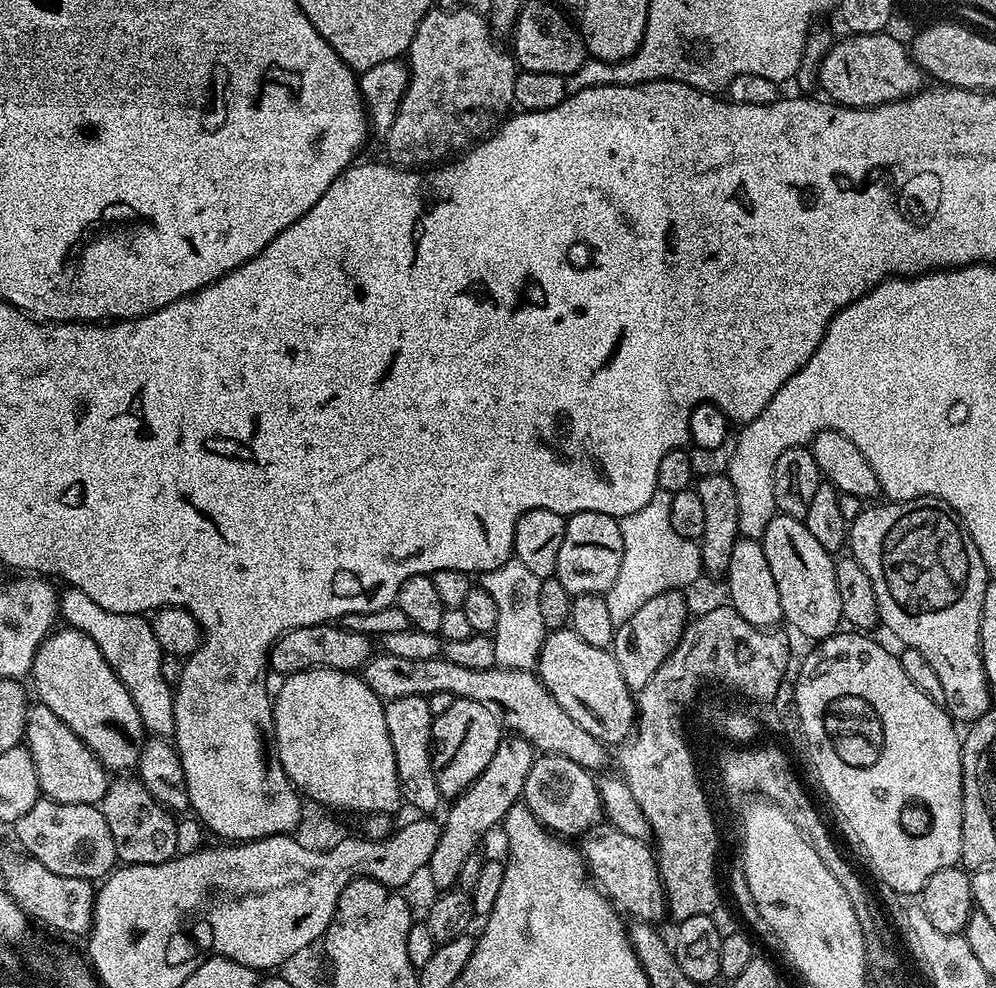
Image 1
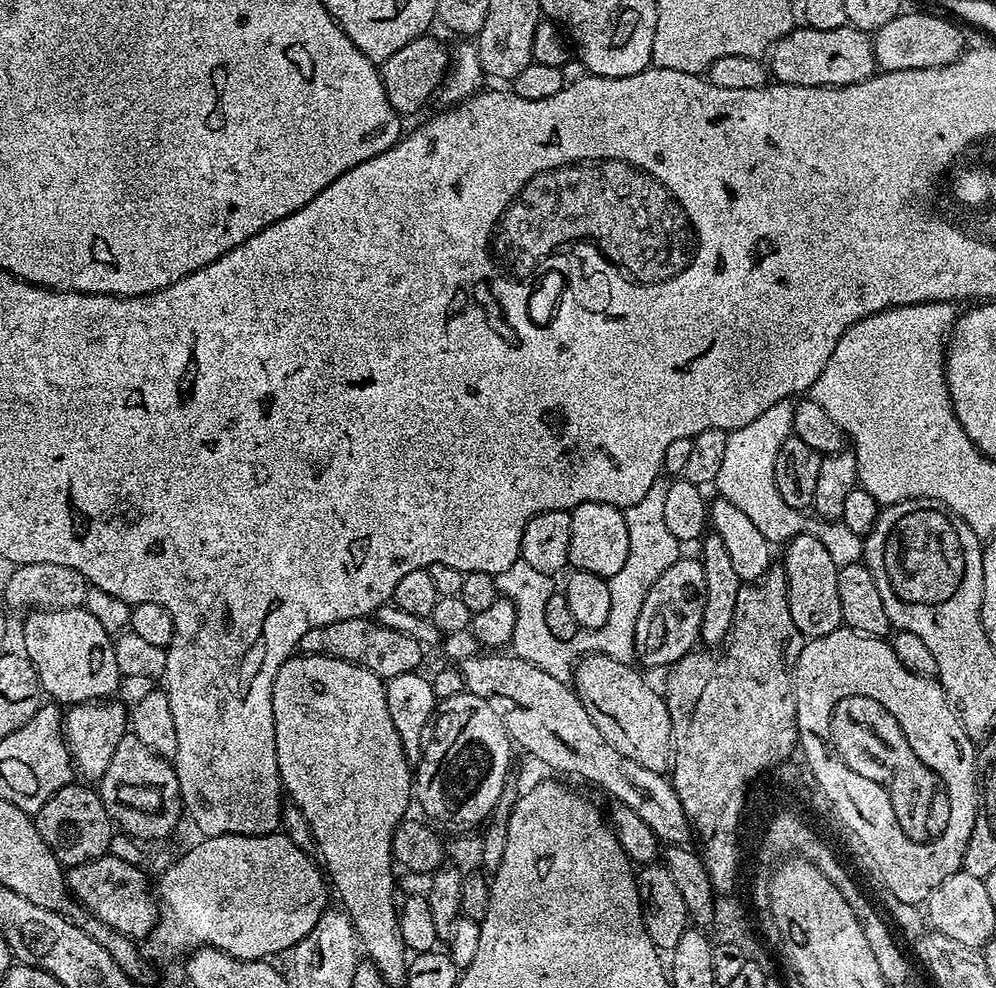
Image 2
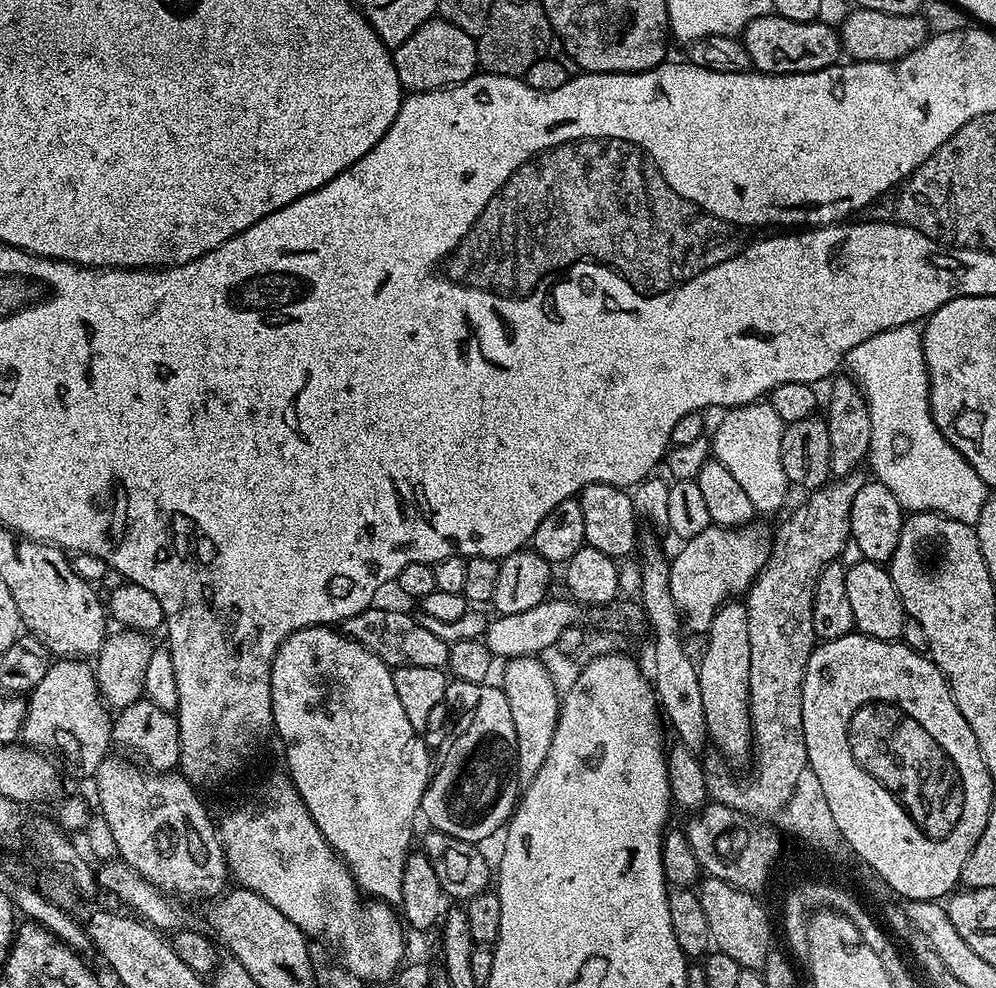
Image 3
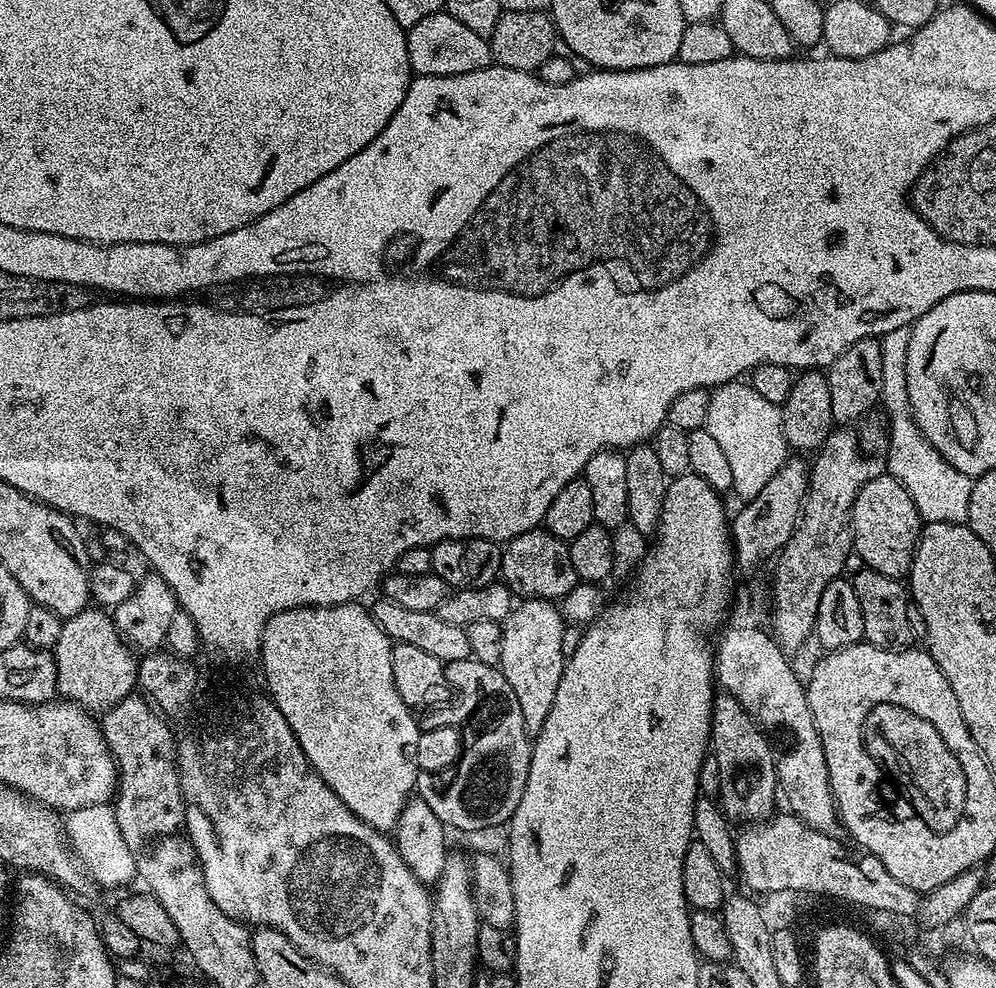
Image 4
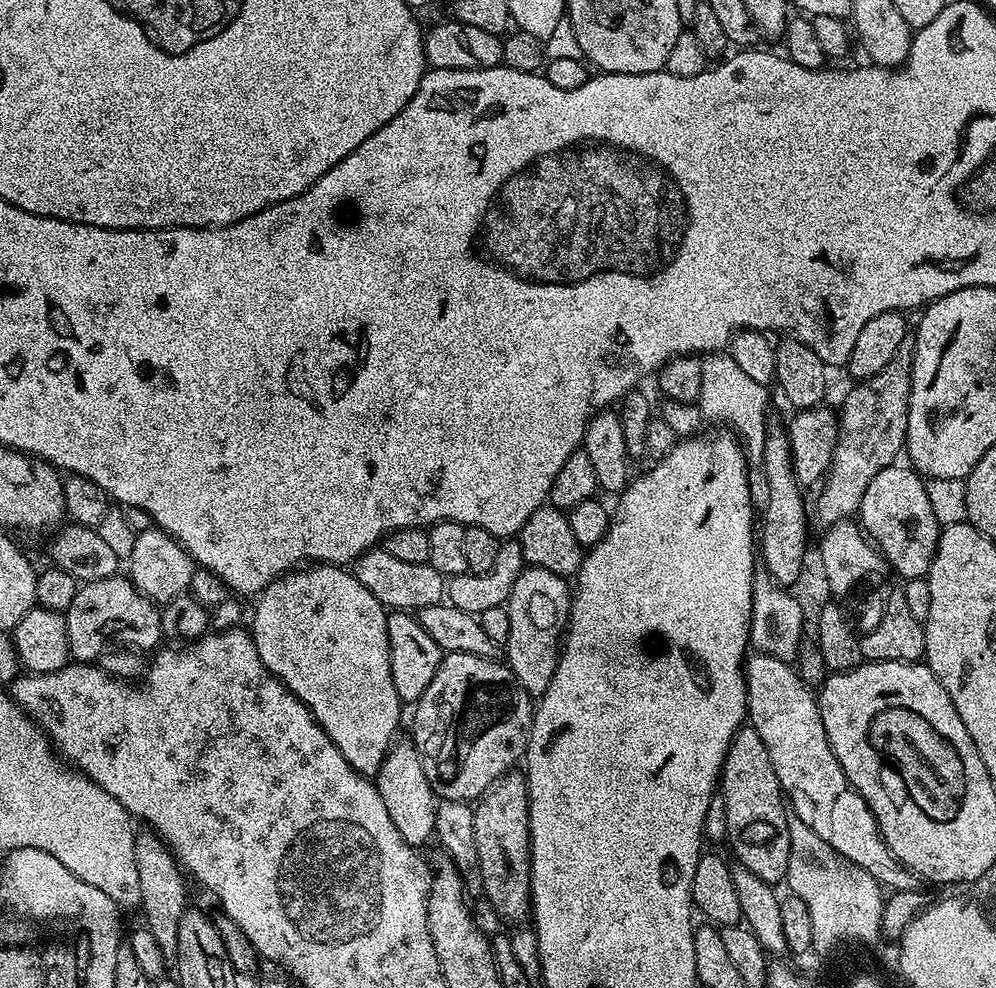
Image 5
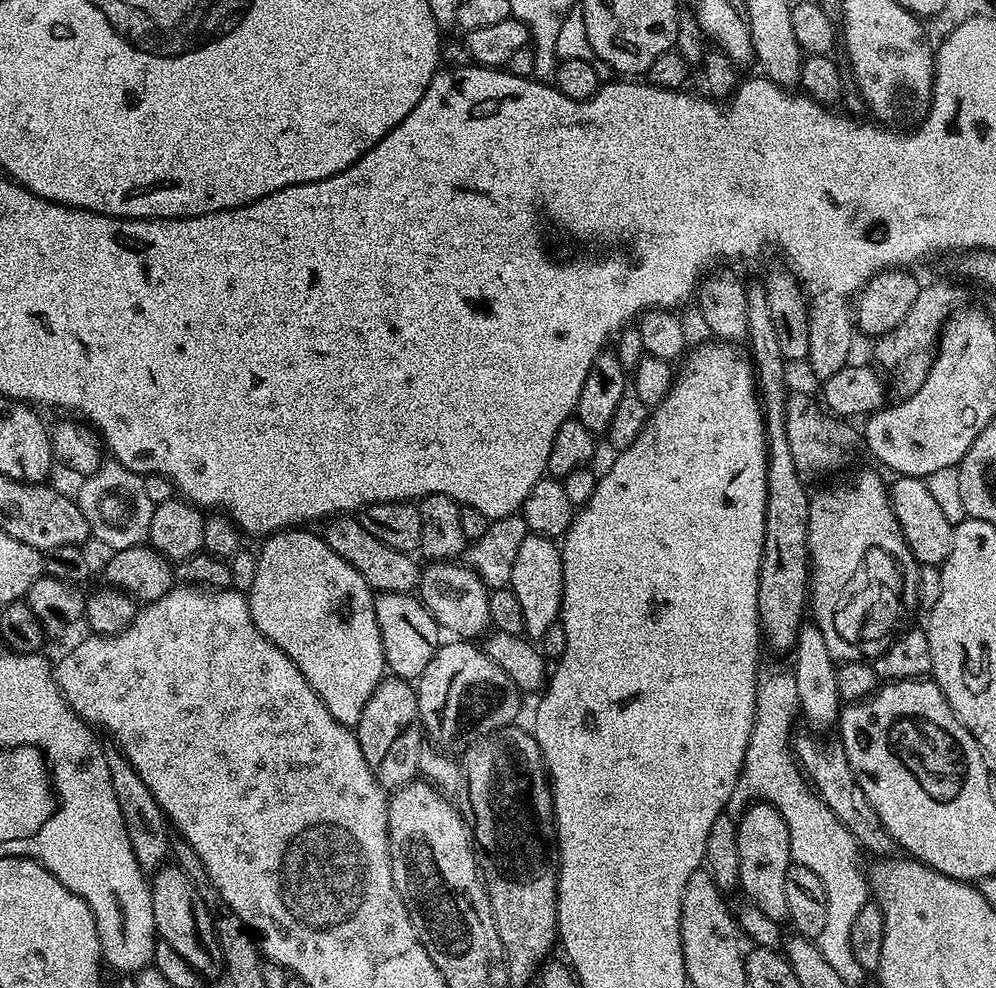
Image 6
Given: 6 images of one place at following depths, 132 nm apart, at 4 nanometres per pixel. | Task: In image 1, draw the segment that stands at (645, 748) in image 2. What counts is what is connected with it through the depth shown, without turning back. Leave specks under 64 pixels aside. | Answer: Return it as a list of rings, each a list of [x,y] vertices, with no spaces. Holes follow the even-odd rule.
[[[563,627],[545,635],[535,671],[554,702],[558,702],[558,706],[562,706],[586,734],[605,745],[619,746],[634,731],[638,715],[636,696],[626,686],[626,678],[622,678],[622,670],[618,670],[618,662],[609,649],[590,646],[590,642],[582,642],[571,627]]]

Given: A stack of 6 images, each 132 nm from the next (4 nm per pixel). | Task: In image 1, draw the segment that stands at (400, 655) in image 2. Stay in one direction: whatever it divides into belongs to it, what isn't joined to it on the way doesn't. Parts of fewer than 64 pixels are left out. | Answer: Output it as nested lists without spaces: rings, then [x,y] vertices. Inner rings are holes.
[[[336,622],[302,626],[280,636],[268,654],[268,662],[271,671],[280,672],[281,677],[311,668],[356,672],[363,669],[364,665],[372,659],[374,655],[372,644],[374,644],[373,637],[358,634],[354,630],[346,630]]]

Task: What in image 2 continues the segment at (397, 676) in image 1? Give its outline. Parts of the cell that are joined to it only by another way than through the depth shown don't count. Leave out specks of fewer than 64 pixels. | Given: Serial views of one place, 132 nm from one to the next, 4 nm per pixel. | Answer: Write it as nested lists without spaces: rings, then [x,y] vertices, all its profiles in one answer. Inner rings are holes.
[[[515,654],[492,655],[496,656],[471,656],[458,669],[464,676],[465,689],[490,702],[494,714],[502,718],[513,745],[520,747],[521,744],[534,759],[541,760],[556,772],[570,772],[597,784],[613,796],[616,804],[625,804],[634,810],[634,814],[638,814],[638,818],[642,818],[642,822],[646,822],[665,845],[684,846],[689,843],[688,839],[694,836],[694,825],[671,779],[665,773],[638,766],[638,762],[610,746],[610,742],[598,734],[594,718],[586,714],[586,706],[582,706],[572,684],[558,682],[558,678],[546,674],[546,670]]]

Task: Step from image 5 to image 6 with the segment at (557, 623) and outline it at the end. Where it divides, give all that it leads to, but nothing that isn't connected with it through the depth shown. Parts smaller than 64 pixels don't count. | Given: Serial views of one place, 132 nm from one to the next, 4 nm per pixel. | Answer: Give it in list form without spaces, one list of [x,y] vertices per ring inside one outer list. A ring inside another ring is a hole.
[[[530,534],[523,540],[518,555],[514,558],[510,589],[522,608],[527,639],[533,642],[543,641],[546,630],[550,630],[550,626],[554,626],[560,619],[564,585],[560,549],[561,545],[553,537]]]

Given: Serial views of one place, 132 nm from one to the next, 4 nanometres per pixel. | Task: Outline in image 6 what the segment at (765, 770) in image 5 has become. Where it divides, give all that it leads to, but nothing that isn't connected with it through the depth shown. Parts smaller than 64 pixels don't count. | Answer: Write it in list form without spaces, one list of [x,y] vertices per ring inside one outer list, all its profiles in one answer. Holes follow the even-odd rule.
[[[752,802],[739,813],[736,825],[736,845],[738,846],[739,891],[744,891],[747,903],[752,904],[766,918],[777,922],[788,920],[786,906],[786,874],[792,865],[790,854],[790,830],[774,806],[763,802]]]

